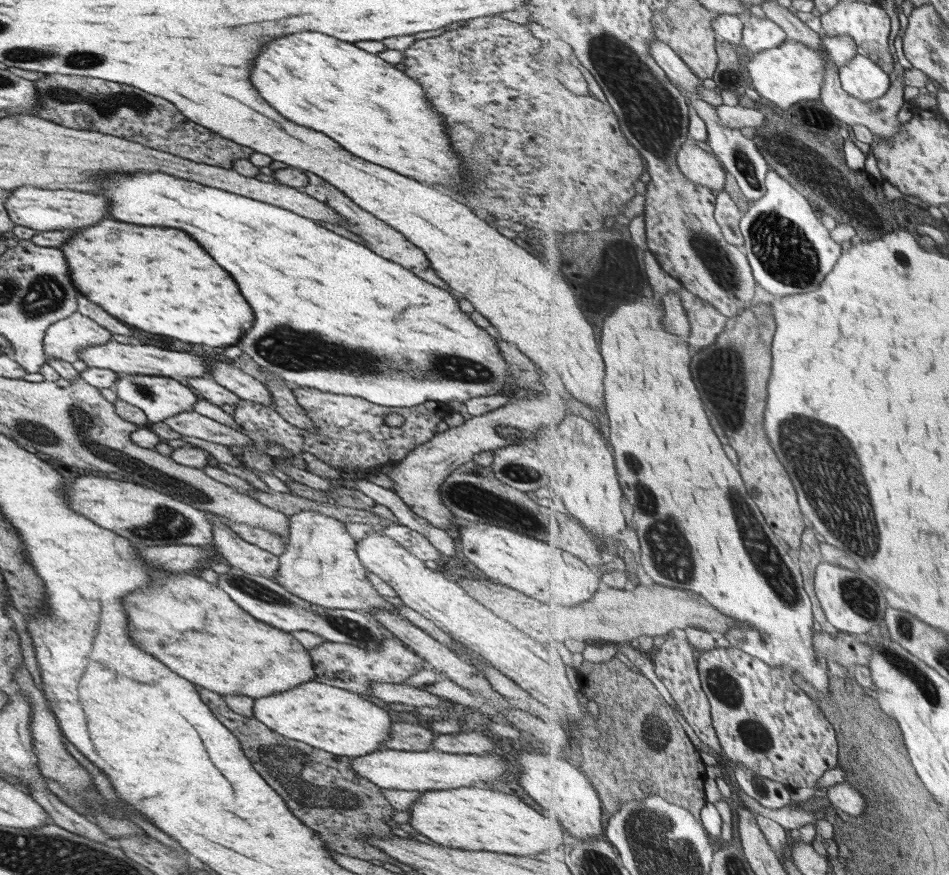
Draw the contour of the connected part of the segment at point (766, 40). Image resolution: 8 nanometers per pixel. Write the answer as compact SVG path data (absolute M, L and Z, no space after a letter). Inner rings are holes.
M753 15L746 18L743 33L742 42L753 54L781 46L789 39L785 30L773 20Z

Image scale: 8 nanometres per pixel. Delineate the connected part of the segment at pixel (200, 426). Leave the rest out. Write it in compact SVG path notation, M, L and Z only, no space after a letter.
M192 410L180 412L163 421L169 429L179 433L179 435L194 436L229 448L251 447L251 440L247 436Z

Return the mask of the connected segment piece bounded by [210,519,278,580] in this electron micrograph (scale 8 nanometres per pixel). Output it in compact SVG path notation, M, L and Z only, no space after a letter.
M213 519L210 525L212 545L229 567L237 568L249 575L274 580L278 556L245 542L219 519Z

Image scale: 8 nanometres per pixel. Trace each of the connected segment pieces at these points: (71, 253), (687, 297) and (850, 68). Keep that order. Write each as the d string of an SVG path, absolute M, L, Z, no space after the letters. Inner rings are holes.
M103 220L97 226L89 226L72 234L59 249L69 264L68 275L75 288L119 322L139 330L189 344L224 348L237 345L239 338L253 324L253 312L239 294L235 282L183 230Z
M682 288L679 296L692 324L692 331L688 337L690 347L694 352L699 352L717 340L726 329L729 318L690 290Z
M861 53L840 67L840 79L848 94L867 103L885 97L893 83L879 63Z

